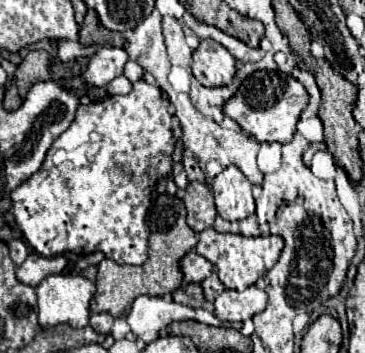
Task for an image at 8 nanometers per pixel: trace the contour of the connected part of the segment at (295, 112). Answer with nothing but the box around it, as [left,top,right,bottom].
[223,70,309,144]

